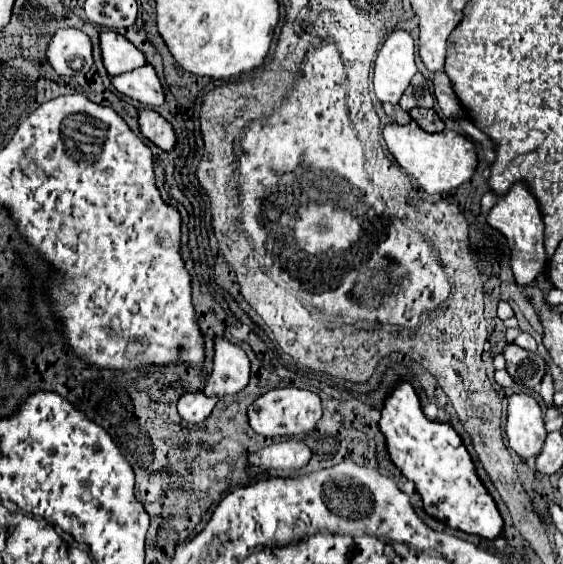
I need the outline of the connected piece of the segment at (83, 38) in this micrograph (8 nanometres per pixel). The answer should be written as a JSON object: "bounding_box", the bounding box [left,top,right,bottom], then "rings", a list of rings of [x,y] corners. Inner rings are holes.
{"bounding_box":[47,28,95,76],"rings":[[[63,28],[55,32],[47,48],[47,58],[55,68],[55,72],[61,76],[89,72],[95,66],[91,38],[75,28]]]}

